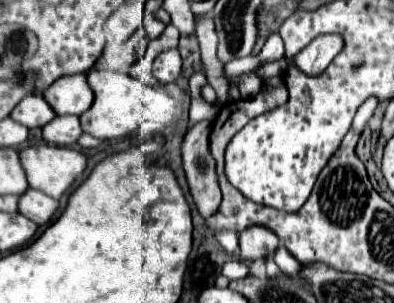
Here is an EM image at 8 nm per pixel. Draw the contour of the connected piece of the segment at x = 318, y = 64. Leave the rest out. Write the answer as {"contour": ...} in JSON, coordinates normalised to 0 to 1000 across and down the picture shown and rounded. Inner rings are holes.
{"contour":[[[820,112],[749,185],[749,211],[784,251],[825,238],[840,198],[865,172],[871,125],[860,112]]]}

